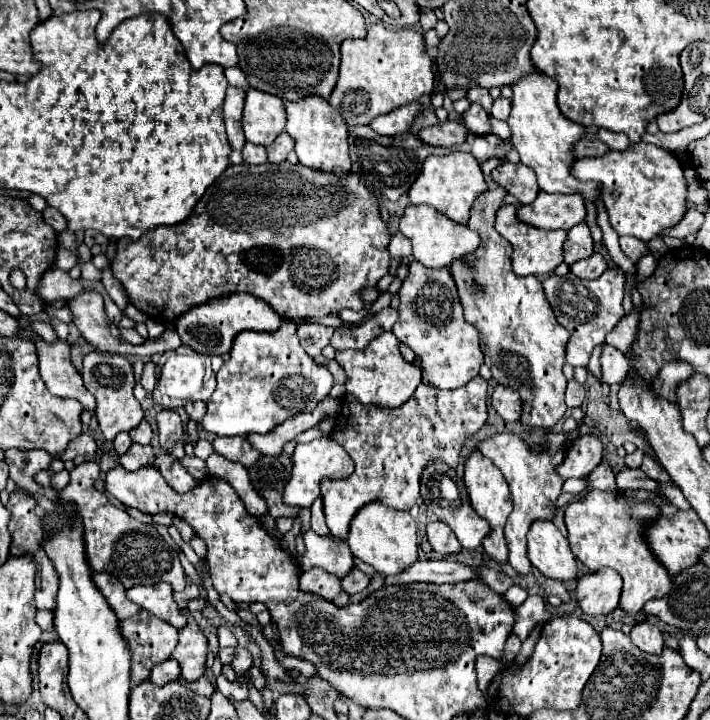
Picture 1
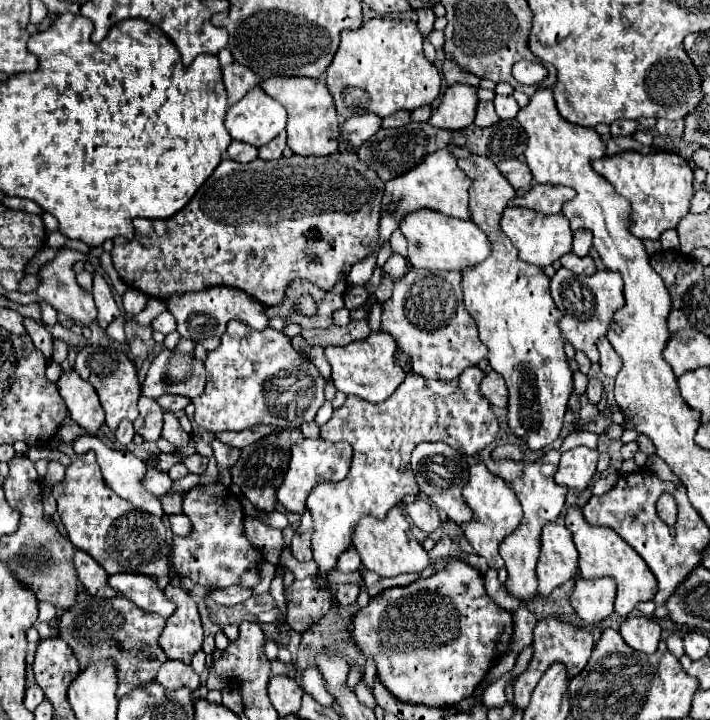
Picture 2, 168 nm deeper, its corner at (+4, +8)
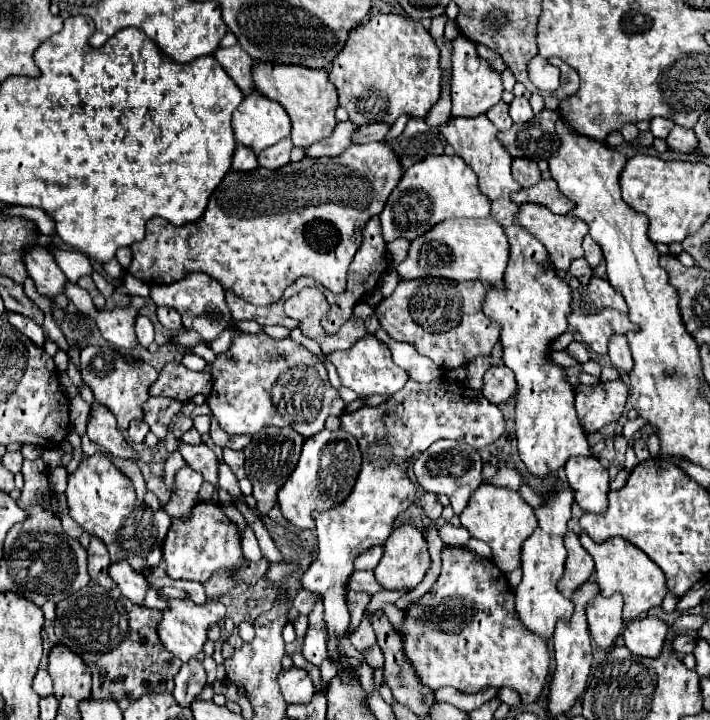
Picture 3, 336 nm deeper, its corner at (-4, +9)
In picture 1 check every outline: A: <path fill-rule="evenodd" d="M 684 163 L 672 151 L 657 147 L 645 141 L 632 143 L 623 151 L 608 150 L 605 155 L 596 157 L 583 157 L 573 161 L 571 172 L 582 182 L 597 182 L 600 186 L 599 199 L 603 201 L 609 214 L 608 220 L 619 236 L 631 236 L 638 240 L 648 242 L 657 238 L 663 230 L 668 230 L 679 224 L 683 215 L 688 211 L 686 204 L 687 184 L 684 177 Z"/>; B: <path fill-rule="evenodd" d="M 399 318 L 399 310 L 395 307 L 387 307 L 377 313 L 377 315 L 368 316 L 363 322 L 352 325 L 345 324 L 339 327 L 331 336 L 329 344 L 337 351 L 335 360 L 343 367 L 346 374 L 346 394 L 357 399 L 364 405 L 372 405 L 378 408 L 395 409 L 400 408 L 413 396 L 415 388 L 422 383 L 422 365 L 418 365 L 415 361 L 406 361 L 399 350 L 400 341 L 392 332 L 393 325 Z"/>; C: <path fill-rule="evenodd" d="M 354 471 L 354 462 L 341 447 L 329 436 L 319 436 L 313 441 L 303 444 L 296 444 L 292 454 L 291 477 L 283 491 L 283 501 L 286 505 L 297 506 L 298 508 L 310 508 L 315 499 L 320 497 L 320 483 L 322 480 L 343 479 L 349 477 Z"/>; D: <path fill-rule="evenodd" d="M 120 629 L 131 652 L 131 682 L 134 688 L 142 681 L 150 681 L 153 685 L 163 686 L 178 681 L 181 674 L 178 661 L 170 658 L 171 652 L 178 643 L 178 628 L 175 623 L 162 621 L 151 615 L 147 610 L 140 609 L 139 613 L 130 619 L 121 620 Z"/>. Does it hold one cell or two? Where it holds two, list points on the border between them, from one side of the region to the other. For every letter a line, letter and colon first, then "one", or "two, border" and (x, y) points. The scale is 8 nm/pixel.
A: one
B: two, border (391, 331), (382, 331), (363, 348), (342, 348), (337, 350)
C: one
D: two, border (170, 658), (157, 664), (148, 674), (148, 680)

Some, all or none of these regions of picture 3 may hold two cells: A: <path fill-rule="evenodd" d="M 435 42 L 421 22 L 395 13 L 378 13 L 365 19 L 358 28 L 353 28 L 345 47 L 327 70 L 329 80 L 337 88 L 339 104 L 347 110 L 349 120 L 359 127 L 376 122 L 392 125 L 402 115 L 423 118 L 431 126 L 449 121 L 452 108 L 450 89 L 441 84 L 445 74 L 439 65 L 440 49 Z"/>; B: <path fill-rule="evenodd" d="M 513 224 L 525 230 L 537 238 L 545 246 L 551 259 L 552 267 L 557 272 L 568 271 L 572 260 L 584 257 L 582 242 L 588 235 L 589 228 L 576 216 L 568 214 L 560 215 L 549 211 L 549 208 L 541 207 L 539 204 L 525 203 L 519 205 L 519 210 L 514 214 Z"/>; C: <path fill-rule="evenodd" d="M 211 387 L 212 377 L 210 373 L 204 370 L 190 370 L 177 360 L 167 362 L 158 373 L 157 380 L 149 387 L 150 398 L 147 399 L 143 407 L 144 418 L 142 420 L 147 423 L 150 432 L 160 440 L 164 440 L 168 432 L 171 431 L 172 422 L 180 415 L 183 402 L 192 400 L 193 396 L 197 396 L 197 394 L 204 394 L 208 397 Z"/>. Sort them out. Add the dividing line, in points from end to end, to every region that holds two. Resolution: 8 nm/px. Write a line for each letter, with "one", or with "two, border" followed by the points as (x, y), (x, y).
A: two, border (443, 87), (437, 102), (428, 110), (424, 118)
B: one
C: two, border (150, 396), (160, 395), (179, 399), (182, 402)

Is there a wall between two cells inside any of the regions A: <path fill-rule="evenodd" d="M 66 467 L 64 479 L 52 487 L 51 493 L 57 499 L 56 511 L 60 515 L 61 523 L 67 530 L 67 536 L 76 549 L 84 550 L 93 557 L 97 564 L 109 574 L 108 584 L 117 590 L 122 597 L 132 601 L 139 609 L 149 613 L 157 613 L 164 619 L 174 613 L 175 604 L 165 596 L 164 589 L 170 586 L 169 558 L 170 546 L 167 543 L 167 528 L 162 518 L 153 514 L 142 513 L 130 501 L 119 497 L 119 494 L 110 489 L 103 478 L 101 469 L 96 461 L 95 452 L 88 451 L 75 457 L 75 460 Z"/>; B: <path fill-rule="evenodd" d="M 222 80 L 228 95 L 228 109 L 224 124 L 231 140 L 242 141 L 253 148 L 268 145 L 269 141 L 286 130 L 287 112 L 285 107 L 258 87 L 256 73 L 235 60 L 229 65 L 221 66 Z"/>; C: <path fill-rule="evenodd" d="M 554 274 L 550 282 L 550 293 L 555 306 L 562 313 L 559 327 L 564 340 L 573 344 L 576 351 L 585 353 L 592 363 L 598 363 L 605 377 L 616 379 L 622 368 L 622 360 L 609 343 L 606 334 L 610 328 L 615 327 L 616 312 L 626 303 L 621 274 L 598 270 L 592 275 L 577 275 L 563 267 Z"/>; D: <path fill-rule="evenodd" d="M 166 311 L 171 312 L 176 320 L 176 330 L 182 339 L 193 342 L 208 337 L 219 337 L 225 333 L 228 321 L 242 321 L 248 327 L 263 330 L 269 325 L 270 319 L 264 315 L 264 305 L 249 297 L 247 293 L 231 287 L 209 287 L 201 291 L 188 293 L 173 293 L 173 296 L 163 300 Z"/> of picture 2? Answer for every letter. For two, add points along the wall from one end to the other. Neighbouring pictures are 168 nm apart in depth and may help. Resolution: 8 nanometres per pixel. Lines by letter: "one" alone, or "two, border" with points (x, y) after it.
A: two, border (109, 575), (122, 571), (139, 572), (150, 576), (163, 590)
B: two, border (257, 86), (255, 85), (241, 98), (228, 106)
C: two, border (605, 335), (603, 334), (595, 342), (598, 362)
D: one

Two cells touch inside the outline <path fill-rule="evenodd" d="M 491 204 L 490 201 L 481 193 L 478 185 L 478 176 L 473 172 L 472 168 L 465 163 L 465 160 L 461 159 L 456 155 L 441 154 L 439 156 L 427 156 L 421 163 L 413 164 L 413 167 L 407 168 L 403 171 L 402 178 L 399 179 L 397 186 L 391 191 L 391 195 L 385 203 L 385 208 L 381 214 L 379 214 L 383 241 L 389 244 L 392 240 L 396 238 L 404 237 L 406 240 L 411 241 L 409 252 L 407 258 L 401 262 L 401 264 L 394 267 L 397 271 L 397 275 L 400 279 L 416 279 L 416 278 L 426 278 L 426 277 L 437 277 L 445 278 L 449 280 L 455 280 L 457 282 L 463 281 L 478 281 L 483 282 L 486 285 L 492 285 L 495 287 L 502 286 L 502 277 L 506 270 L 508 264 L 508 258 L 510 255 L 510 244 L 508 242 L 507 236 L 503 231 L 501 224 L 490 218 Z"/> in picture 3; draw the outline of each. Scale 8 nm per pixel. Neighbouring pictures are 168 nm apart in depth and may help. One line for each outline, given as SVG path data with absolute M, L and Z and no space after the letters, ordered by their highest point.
M456 155L427 156L421 163L403 171L402 178L391 191L385 208L379 214L383 241L389 244L396 238L416 240L435 224L448 218L490 217L490 201L481 193L478 176L465 160Z
M490 217L448 218L411 241L407 258L394 269L400 279L437 277L500 287L509 255L510 244L497 221Z

